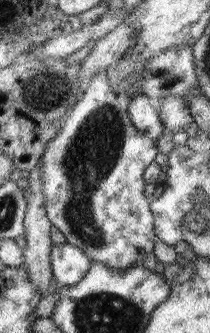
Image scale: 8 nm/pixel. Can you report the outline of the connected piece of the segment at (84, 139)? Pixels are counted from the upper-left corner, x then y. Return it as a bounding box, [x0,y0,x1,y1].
[41,69,159,270]

